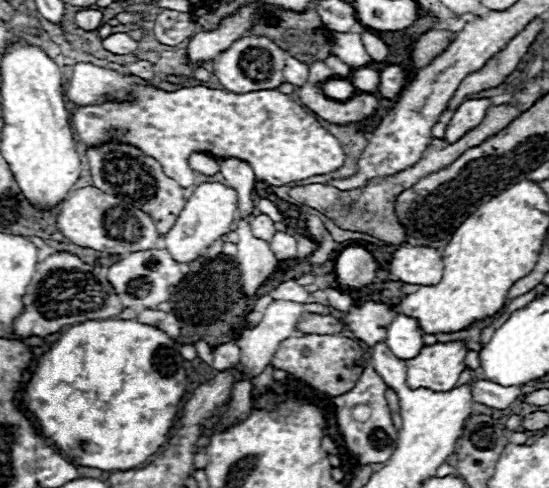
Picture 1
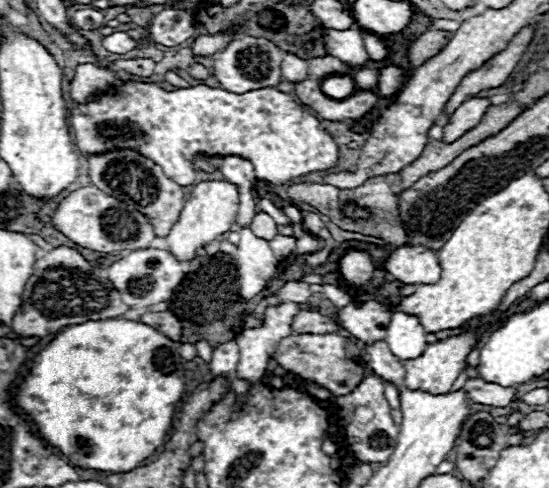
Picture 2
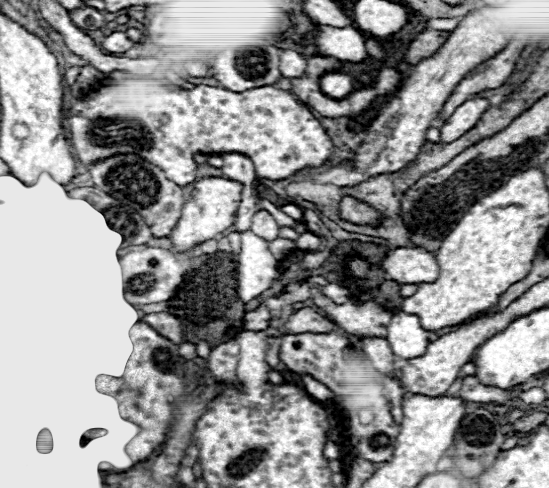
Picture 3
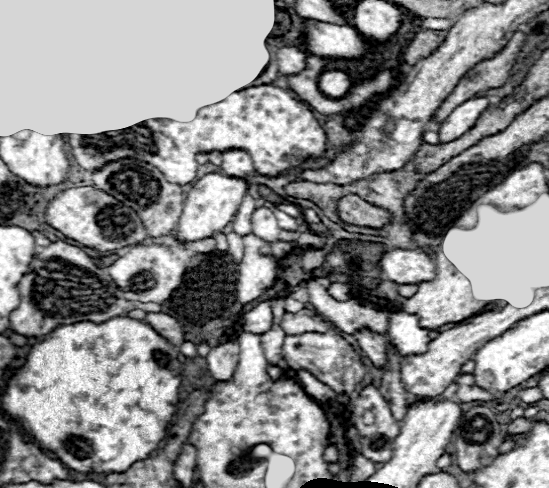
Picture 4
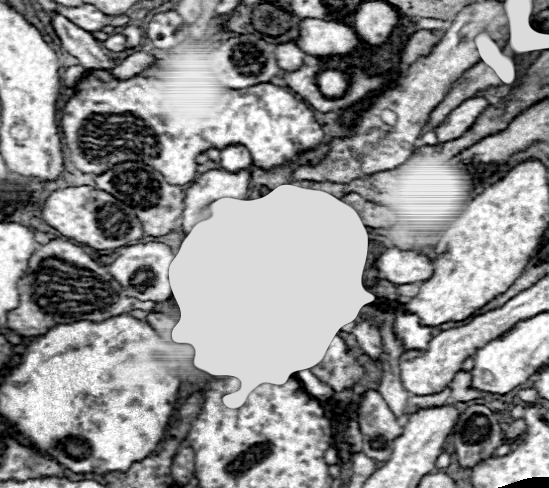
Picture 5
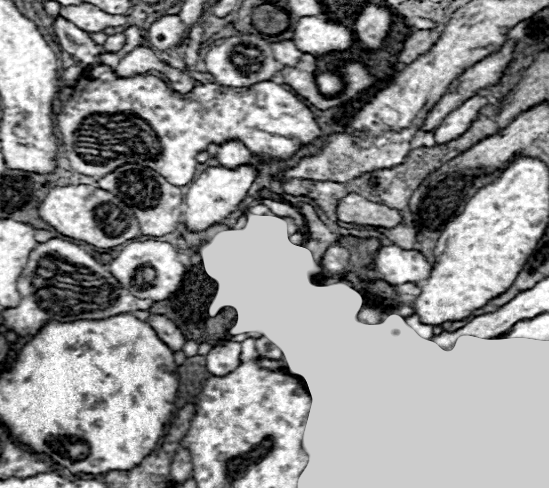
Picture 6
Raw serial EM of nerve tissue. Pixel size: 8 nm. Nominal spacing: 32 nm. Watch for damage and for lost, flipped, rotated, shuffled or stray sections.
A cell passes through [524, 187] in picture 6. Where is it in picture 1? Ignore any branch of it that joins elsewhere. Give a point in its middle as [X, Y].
[501, 242]

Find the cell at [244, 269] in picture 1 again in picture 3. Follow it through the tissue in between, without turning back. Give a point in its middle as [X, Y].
[257, 268]

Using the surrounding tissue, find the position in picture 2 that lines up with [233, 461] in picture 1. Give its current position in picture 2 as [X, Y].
[233, 461]

